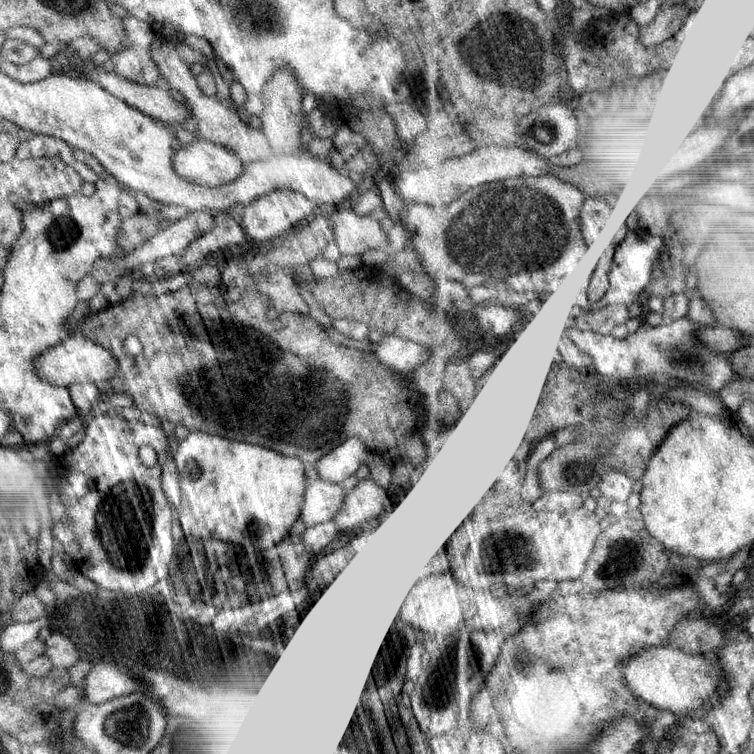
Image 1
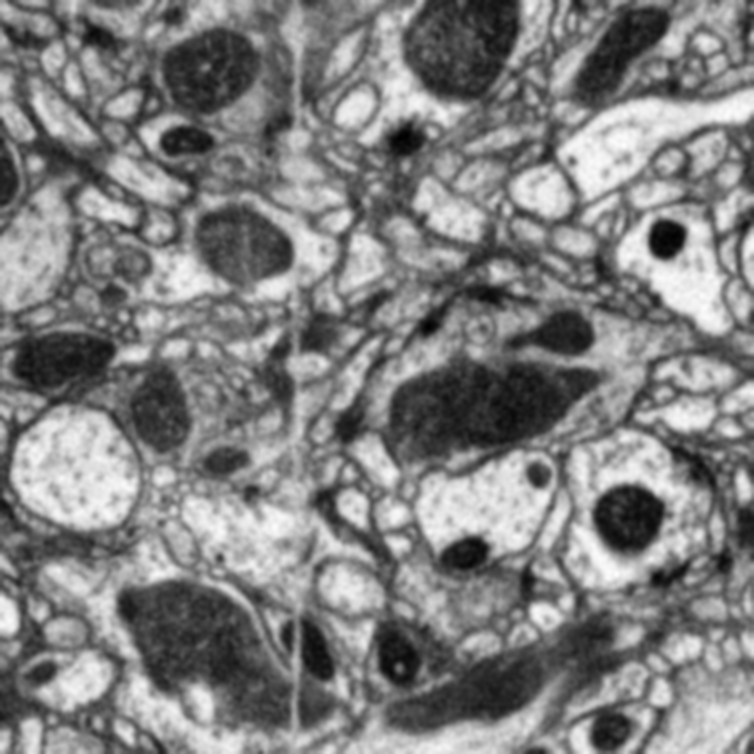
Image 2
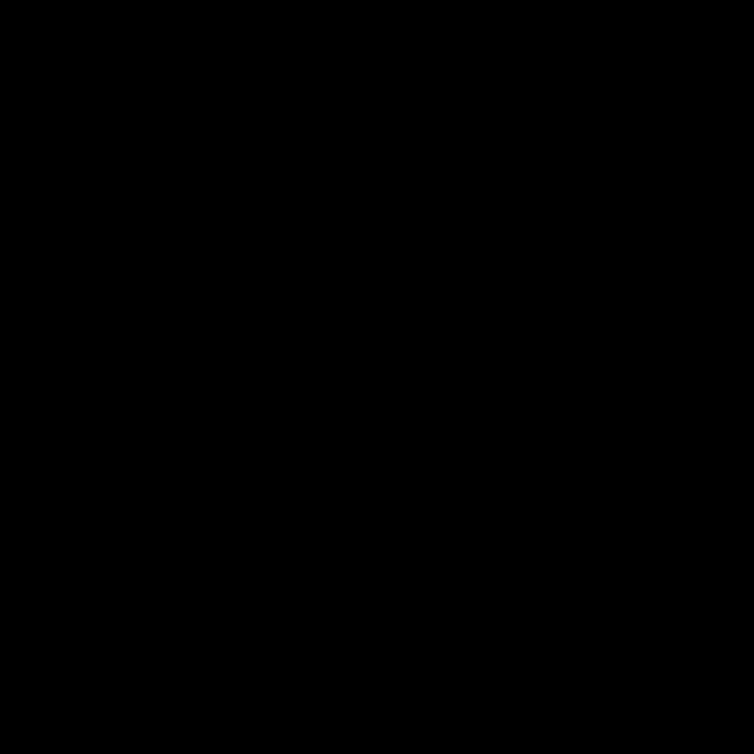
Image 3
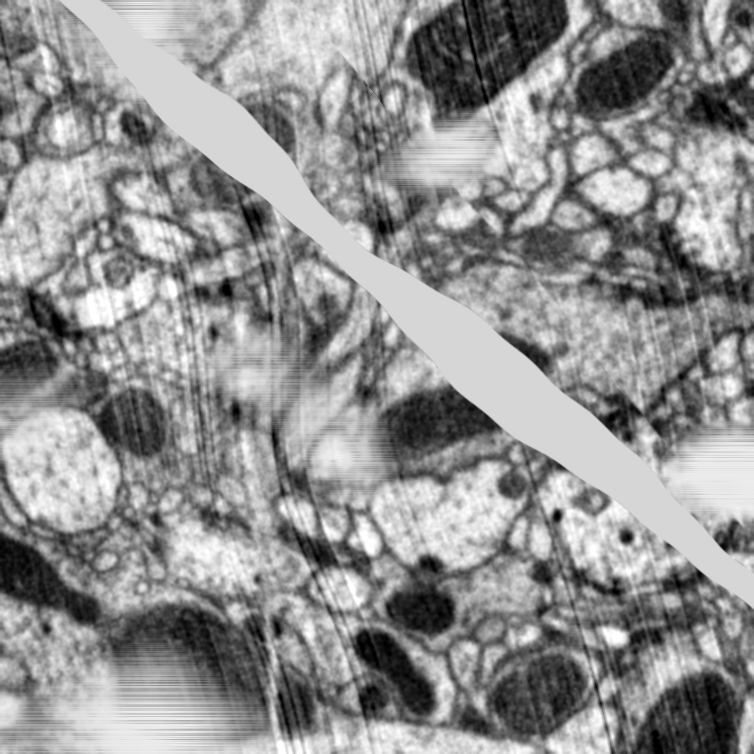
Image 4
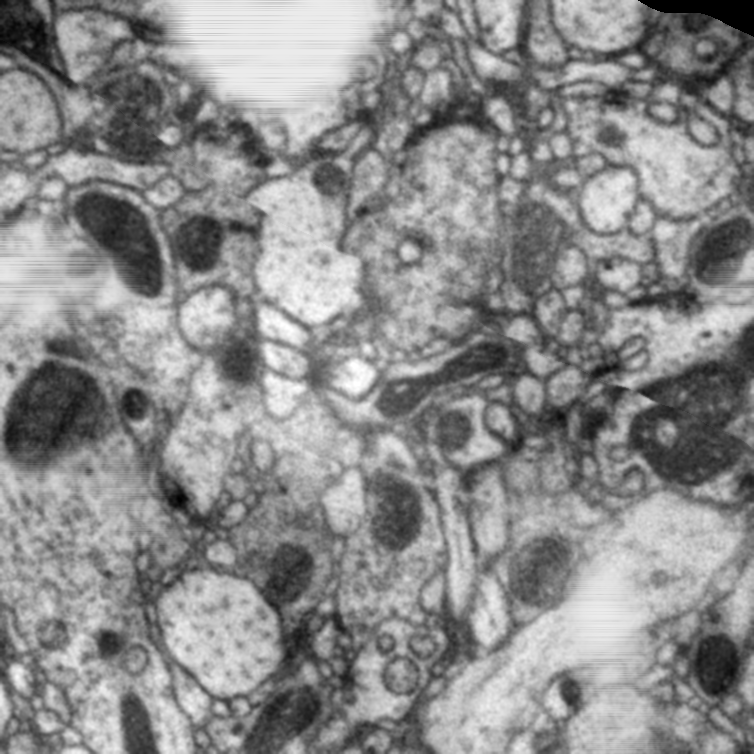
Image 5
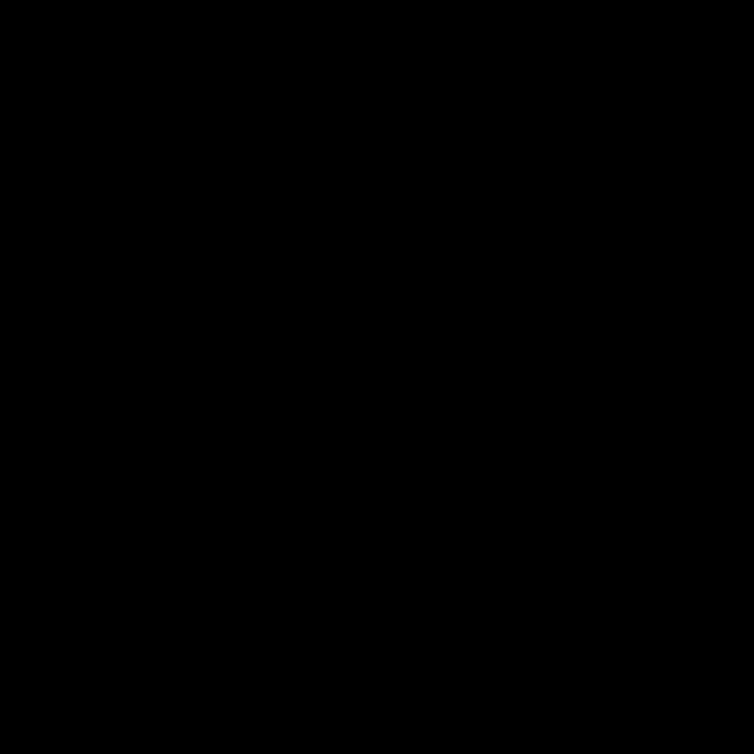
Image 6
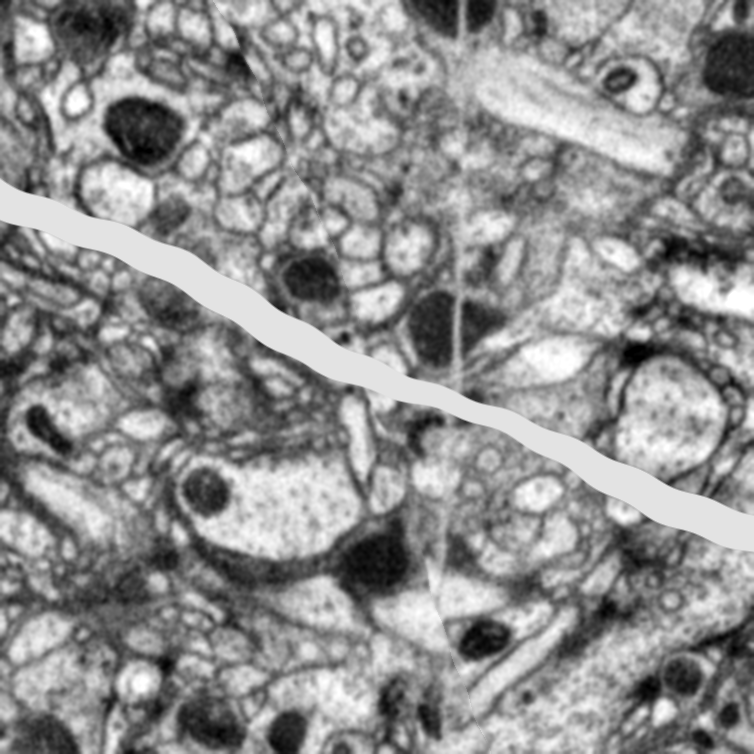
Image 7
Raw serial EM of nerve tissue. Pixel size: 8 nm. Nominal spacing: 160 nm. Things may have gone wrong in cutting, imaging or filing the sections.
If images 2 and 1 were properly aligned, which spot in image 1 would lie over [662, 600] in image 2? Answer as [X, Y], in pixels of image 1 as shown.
[87, 598]

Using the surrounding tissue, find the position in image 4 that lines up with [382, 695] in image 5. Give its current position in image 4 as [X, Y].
[53, 295]

